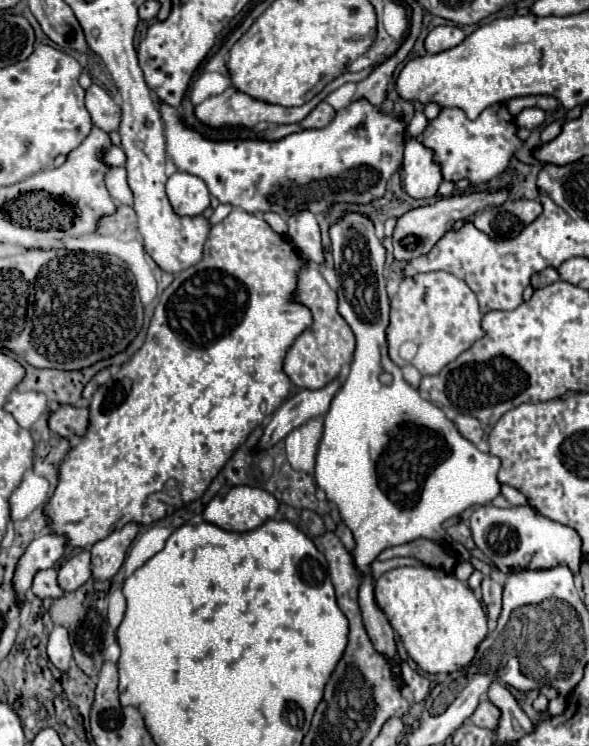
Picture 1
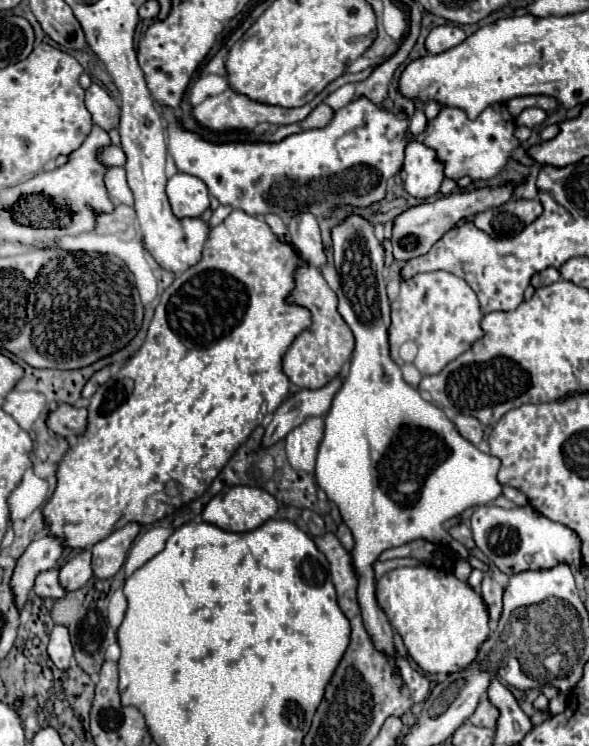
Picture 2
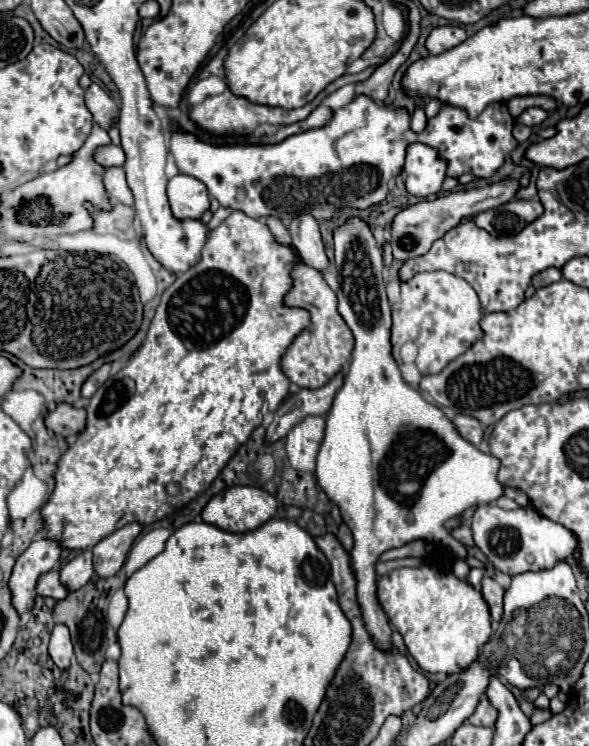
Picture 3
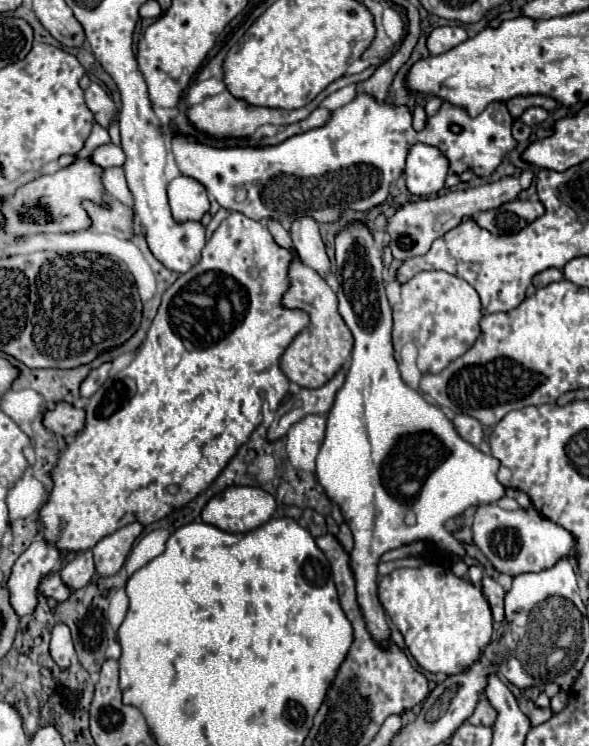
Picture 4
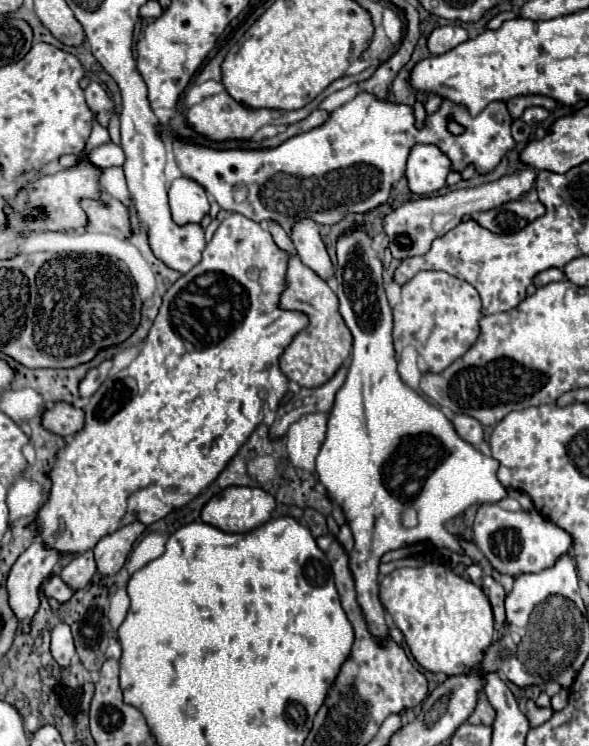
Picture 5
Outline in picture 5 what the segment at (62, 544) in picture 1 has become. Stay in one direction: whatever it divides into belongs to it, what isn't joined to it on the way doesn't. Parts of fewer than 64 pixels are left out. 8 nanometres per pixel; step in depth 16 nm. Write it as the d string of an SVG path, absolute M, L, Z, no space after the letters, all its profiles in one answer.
M34 540L26 552L14 562L10 576L8 576L8 594L10 594L10 608L16 612L18 620L22 622L20 630L28 632L28 620L36 614L40 604L40 580L52 574L54 564L58 562L60 554L54 548L48 548L42 540Z

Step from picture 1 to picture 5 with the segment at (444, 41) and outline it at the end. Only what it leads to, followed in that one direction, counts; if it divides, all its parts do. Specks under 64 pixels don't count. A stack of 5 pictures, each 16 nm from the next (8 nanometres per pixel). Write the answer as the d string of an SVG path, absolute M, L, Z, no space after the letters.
M440 26L428 36L428 50L438 56L456 48L464 40L468 40L468 32L462 26Z

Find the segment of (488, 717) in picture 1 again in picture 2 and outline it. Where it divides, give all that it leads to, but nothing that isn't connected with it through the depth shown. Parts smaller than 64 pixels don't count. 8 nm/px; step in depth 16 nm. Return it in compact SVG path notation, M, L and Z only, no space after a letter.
M482 698L480 704L478 704L478 708L476 708L476 712L470 716L470 722L476 724L476 726L492 728L494 730L496 728L496 722L498 722L498 716L500 716L498 708L492 706L488 698Z

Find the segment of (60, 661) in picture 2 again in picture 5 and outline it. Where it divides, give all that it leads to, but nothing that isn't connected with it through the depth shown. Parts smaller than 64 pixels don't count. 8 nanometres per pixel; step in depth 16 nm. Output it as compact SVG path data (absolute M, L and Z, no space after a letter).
M58 624L52 630L52 648L50 648L50 652L52 652L52 658L60 664L60 668L70 666L70 660L76 654L76 650L74 650L74 640L72 640L68 624Z

